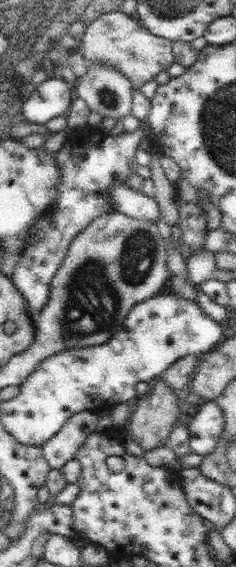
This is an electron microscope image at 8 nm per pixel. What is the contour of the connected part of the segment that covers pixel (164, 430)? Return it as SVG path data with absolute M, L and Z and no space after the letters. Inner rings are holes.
M161 378L143 396L125 425L131 438L146 451L165 445L173 424L183 419L175 390L164 383Z

